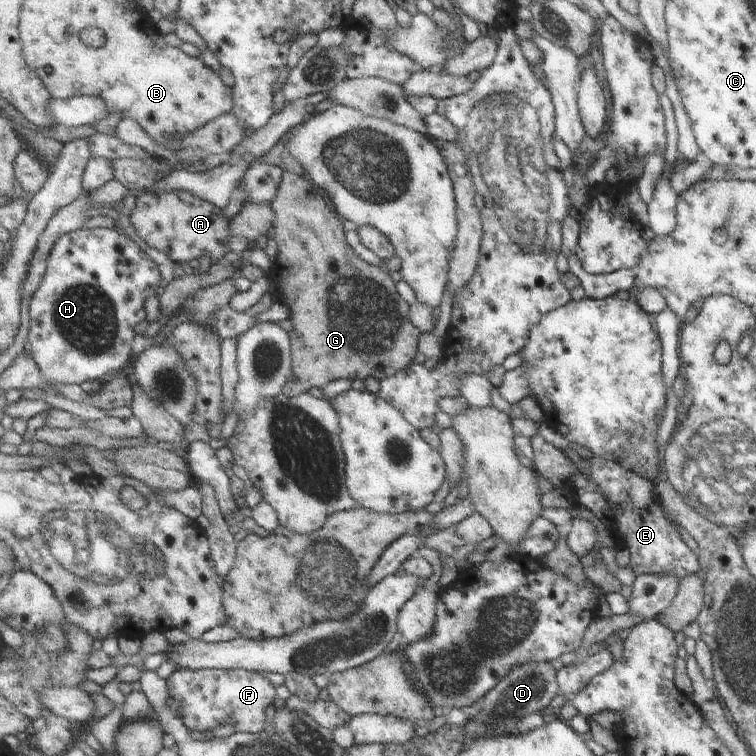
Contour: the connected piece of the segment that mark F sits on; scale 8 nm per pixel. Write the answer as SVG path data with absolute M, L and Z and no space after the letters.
M247 669L177 670L167 678L173 700L181 704L181 714L191 732L207 732L230 724L241 733L261 733L265 730L265 710L277 700L276 686L259 671Z

